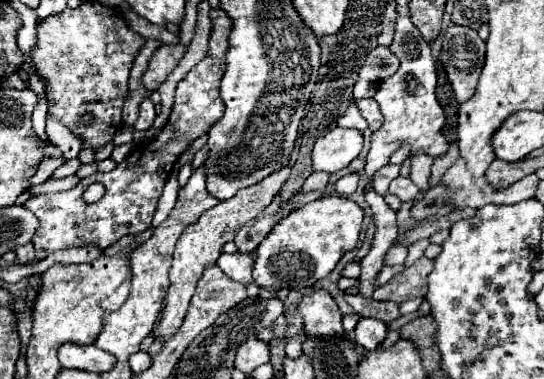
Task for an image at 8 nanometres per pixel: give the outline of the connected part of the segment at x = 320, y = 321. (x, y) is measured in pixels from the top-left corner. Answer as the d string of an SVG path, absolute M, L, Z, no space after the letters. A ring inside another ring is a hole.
M314 288L312 292L304 294L298 302L298 312L304 320L306 334L310 336L344 334L342 314L332 296L322 288Z

